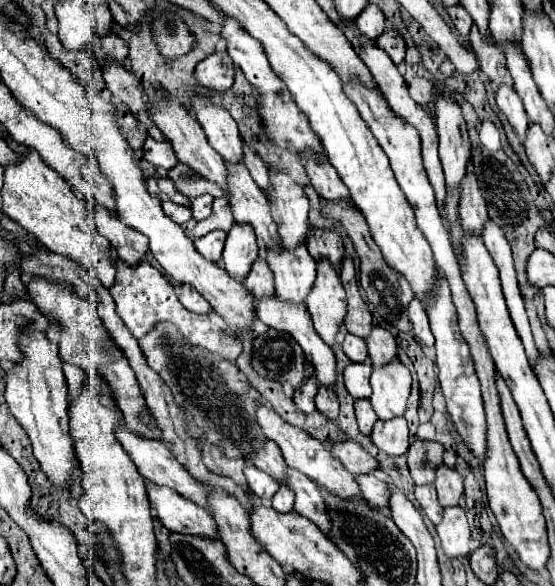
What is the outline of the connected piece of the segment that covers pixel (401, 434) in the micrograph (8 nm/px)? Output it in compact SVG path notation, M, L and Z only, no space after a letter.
M396 417L390 421L376 421L374 429L370 433L370 439L374 441L374 445L388 453L388 455L404 455L410 447L408 443L408 427L406 427L406 419L404 417Z

